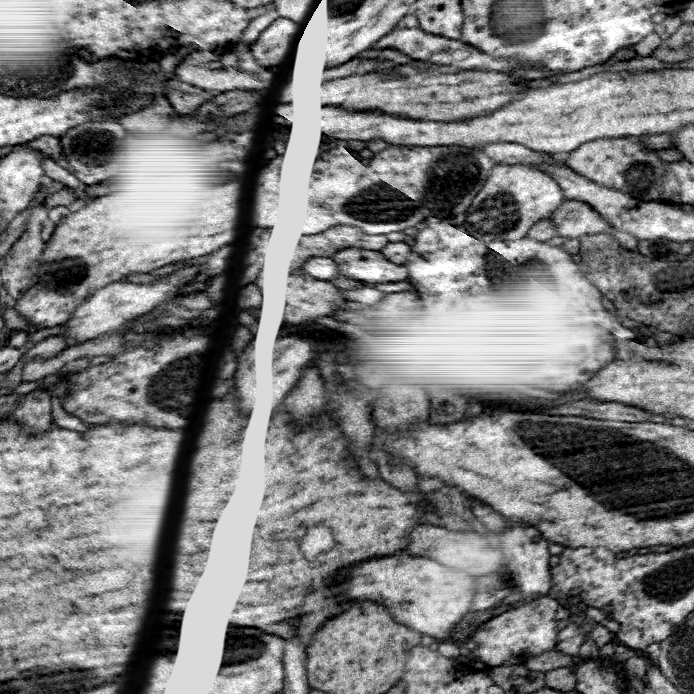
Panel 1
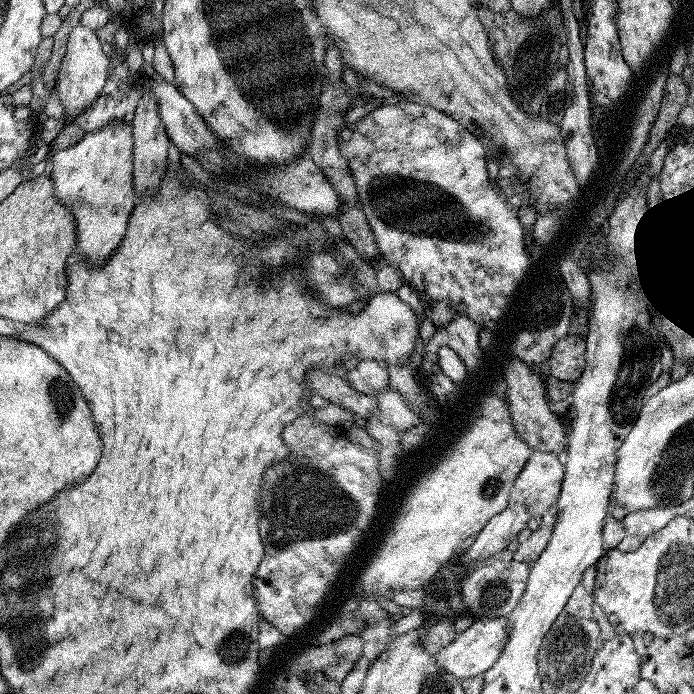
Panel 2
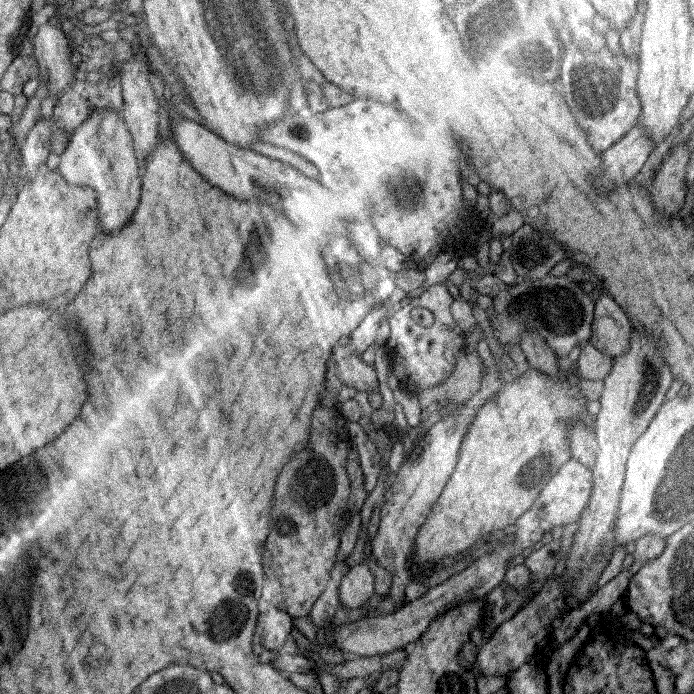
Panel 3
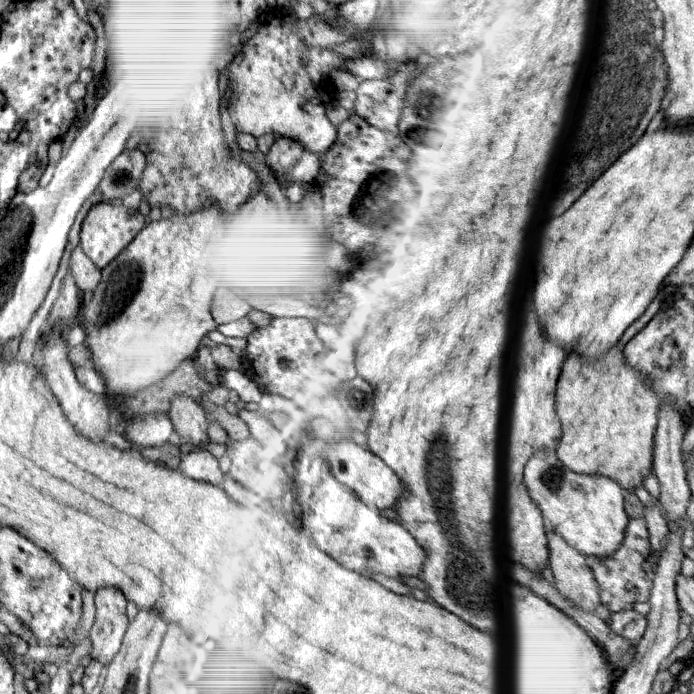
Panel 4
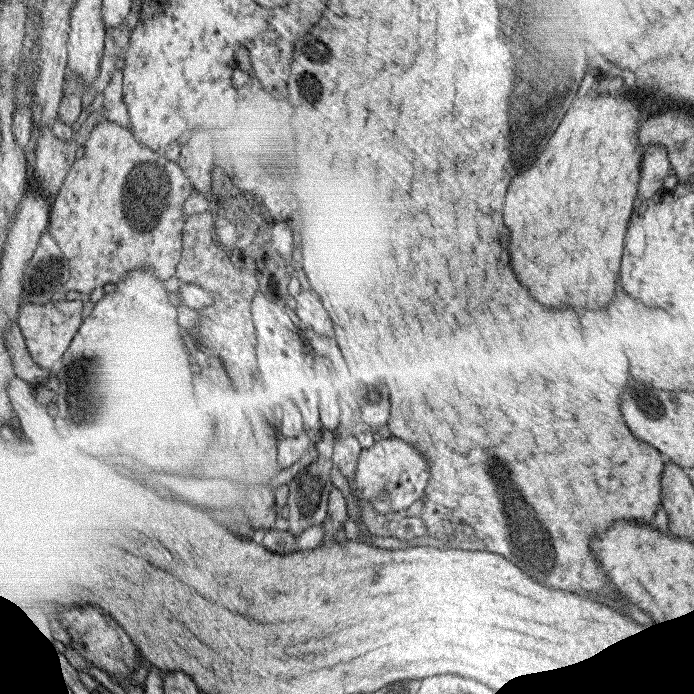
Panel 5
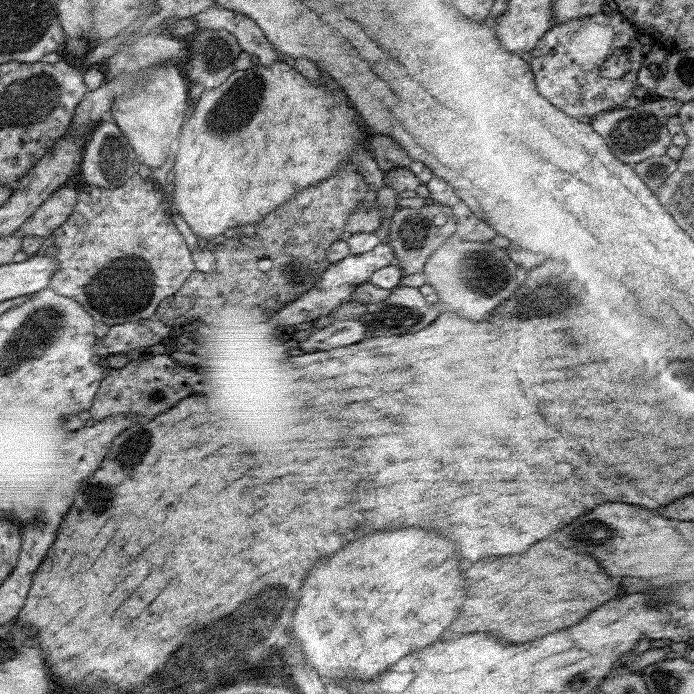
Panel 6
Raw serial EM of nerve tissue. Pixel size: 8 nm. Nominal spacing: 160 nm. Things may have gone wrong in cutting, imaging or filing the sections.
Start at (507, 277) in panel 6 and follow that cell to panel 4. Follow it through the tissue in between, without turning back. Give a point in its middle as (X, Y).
(370, 478)

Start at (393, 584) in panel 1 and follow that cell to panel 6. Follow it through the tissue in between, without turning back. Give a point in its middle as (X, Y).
(635, 541)

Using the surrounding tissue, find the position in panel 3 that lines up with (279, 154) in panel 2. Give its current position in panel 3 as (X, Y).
(260, 157)

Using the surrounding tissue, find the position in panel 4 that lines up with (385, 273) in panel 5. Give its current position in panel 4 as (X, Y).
(460, 285)

